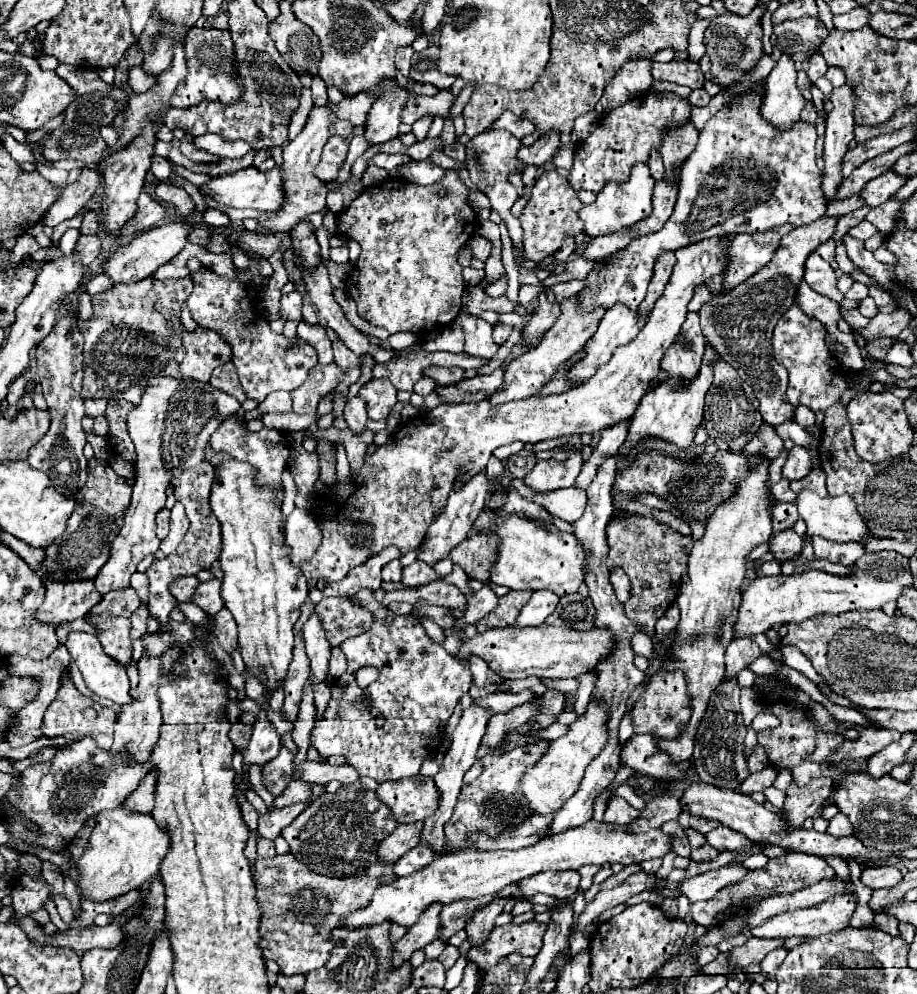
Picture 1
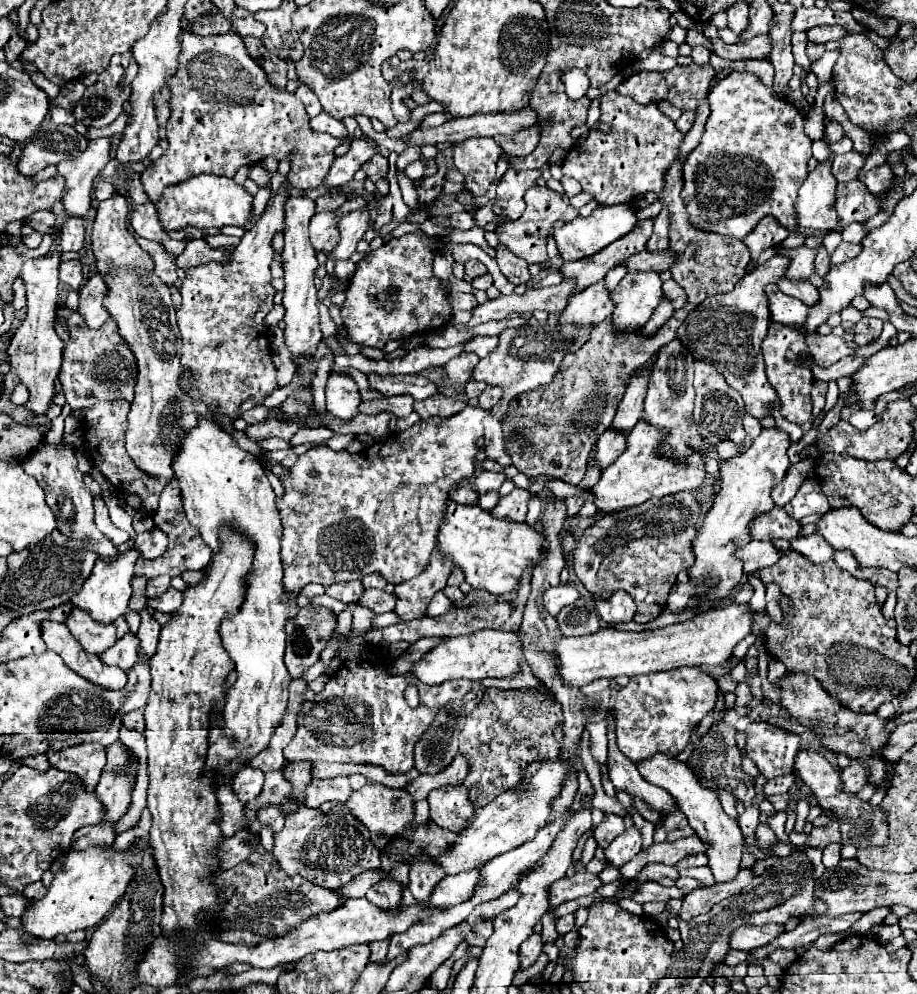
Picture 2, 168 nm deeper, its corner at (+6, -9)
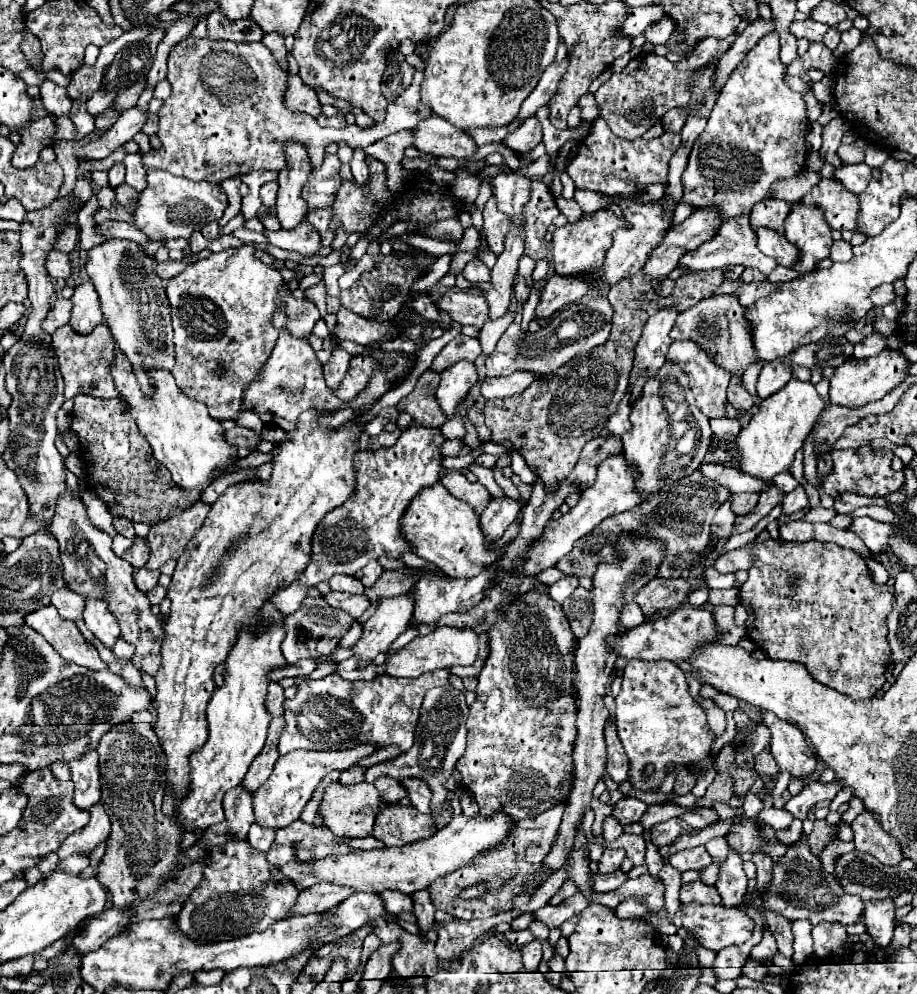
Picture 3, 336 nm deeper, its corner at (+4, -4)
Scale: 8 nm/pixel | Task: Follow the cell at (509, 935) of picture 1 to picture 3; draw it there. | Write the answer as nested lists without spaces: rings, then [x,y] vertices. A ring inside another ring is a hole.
[[[532,941],[522,947],[522,959],[524,959],[524,969],[538,971],[538,965],[542,961],[542,945],[538,941]]]

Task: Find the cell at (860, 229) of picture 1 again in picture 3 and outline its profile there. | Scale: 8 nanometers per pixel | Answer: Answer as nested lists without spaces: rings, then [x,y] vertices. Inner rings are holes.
[[[834,241],[832,251],[830,251],[832,261],[848,261],[852,259],[852,245],[846,241]]]

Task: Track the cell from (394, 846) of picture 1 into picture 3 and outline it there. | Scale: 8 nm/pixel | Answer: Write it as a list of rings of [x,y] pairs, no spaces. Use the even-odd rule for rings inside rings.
[[[316,883],[298,895],[298,901],[294,903],[294,907],[290,909],[290,913],[286,917],[322,913],[324,909],[330,909],[332,905],[338,905],[340,901],[344,901],[344,897],[348,897],[348,895],[350,893],[346,893],[346,889],[340,889],[338,885]]]

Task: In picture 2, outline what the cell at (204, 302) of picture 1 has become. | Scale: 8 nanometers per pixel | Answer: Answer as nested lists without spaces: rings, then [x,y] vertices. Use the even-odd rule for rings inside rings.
[[[286,180],[278,192],[272,192],[264,212],[260,216],[254,218],[254,224],[246,230],[246,234],[242,236],[242,242],[236,246],[234,258],[230,258],[230,262],[224,264],[206,264],[206,266],[196,266],[186,270],[186,278],[182,282],[182,308],[178,310],[178,328],[182,334],[182,358],[180,364],[182,368],[190,368],[192,370],[192,384],[194,390],[190,390],[188,394],[192,398],[198,398],[202,402],[206,402],[212,410],[214,422],[216,422],[216,406],[220,406],[220,410],[224,414],[230,416],[238,416],[238,406],[246,400],[254,400],[256,404],[262,404],[266,396],[270,396],[276,388],[278,388],[278,368],[272,362],[272,354],[270,354],[270,342],[266,340],[268,336],[268,328],[264,326],[264,316],[272,310],[272,298],[276,294],[276,290],[272,288],[270,280],[270,264],[274,260],[274,252],[272,252],[272,238],[276,232],[284,232],[286,228],[286,202],[290,198],[288,188],[290,188],[290,180]]]

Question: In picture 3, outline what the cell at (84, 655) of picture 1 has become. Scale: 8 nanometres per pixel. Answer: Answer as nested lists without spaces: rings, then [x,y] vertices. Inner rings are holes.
[[[46,605],[38,611],[28,613],[28,617],[24,617],[24,621],[32,629],[36,629],[42,637],[46,637],[50,641],[50,645],[66,661],[82,665],[86,669],[94,669],[94,671],[106,669],[104,661],[100,661],[96,649],[86,643],[82,633],[78,631],[76,623],[62,619],[54,605]]]

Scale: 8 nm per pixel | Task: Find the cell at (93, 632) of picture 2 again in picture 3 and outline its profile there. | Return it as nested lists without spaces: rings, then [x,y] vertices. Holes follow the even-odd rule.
[[[58,589],[52,595],[52,605],[58,609],[60,617],[70,621],[76,621],[84,611],[84,599],[76,597],[76,593],[72,593],[70,589]]]

